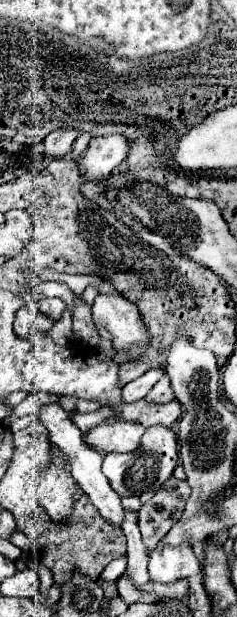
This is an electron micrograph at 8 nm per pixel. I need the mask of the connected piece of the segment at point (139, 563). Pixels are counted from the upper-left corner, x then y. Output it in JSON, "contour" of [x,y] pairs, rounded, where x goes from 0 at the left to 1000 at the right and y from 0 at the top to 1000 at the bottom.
{"contour":[[[527,828],[527,851],[519,851],[519,864],[536,870],[536,922],[527,922],[527,935],[570,948],[570,951],[603,951],[637,942],[629,929],[620,929],[620,906],[629,900],[612,896],[595,867],[586,867],[586,854],[578,854],[578,831]]]}

